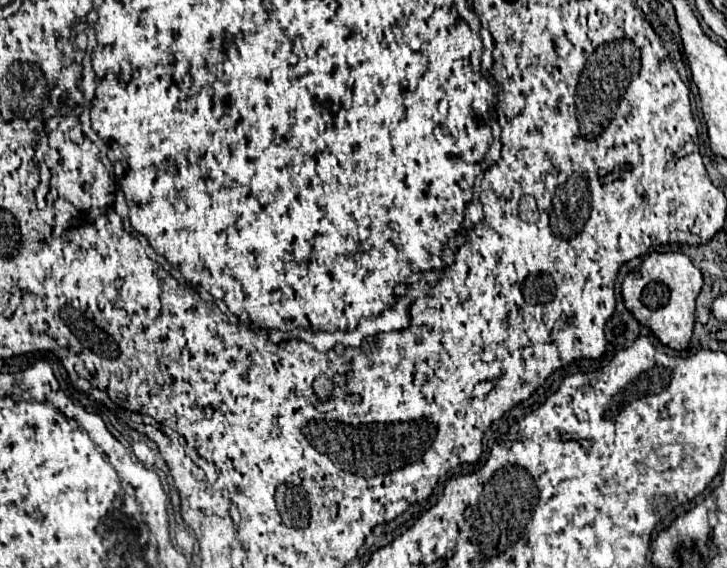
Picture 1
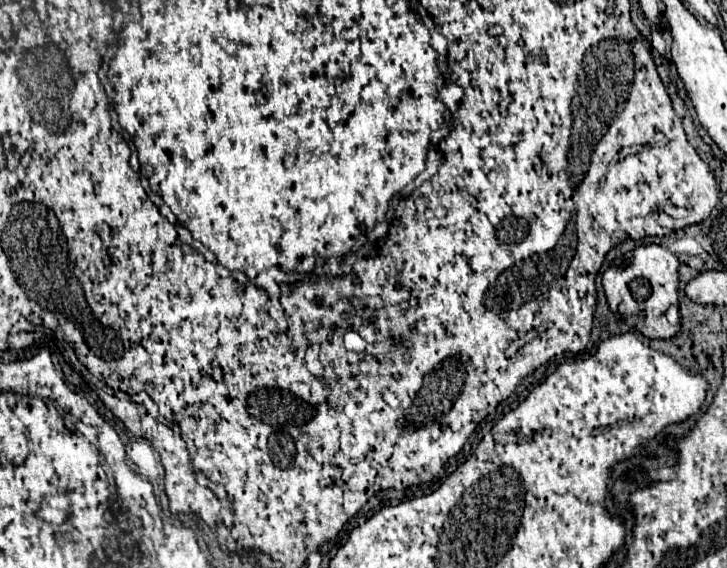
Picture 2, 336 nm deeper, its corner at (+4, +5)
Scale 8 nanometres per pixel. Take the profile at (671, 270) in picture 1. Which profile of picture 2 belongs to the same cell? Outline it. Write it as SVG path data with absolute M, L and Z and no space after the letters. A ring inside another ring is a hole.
M659 244L635 248L631 262L623 270L609 268L603 274L603 288L611 312L635 326L645 338L669 340L679 332L679 328L671 326L665 318L669 306L679 304L679 260L667 248Z

